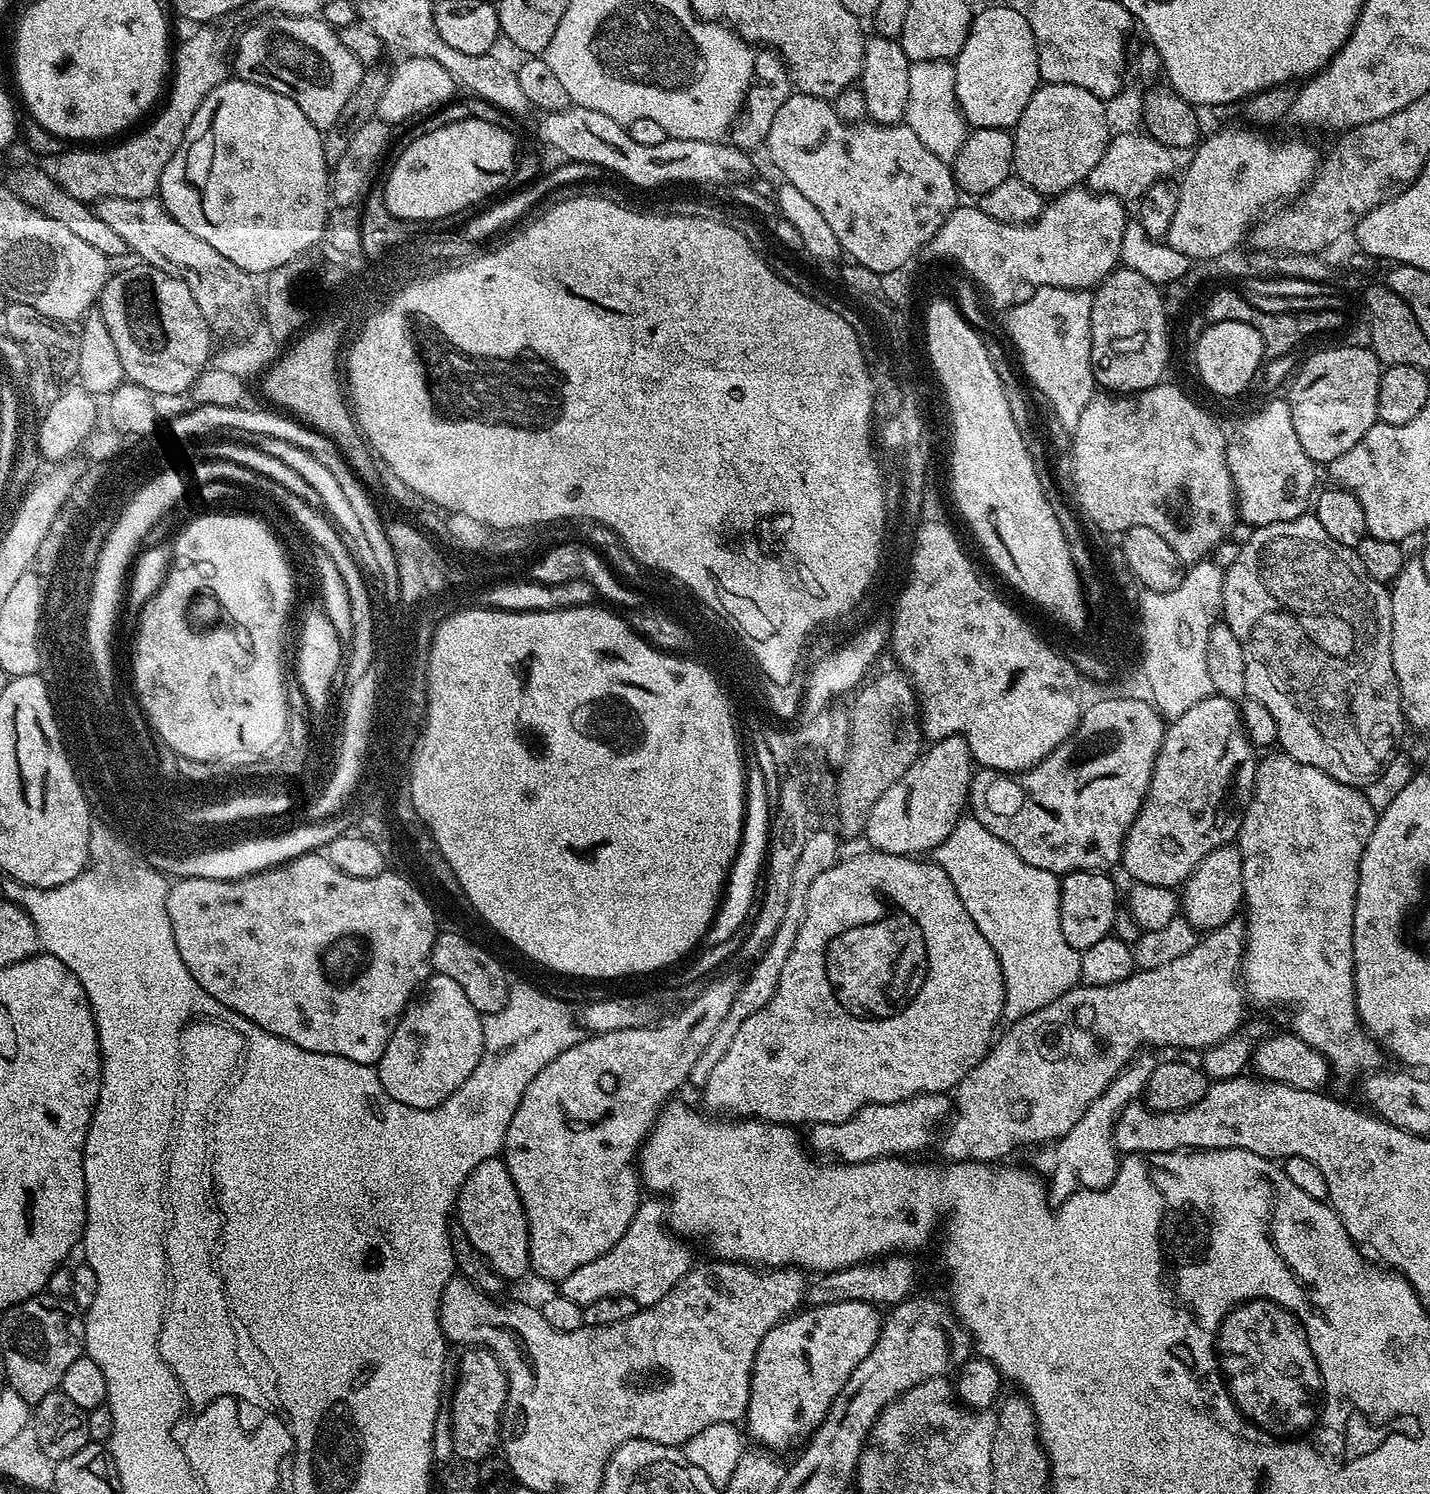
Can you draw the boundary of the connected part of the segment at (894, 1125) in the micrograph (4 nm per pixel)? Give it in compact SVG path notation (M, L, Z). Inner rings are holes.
M923 1092L897 1103L870 1103L862 1106L850 1118L837 1124L811 1125L812 1140L825 1152L825 1157L840 1162L861 1164L883 1156L903 1157L908 1152L930 1145L936 1138L934 1126L954 1108L949 1093Z

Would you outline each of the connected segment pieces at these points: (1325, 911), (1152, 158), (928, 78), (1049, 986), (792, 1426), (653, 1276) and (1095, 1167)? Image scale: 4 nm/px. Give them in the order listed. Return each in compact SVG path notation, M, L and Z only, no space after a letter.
M1272 750L1259 757L1256 766L1256 784L1252 787L1252 796L1244 817L1240 823L1238 847L1242 854L1242 886L1244 887L1244 902L1242 919L1244 922L1244 959L1240 962L1242 987L1247 999L1281 1000L1292 1011L1291 1031L1302 1042L1314 1046L1318 1054L1328 1059L1328 1067L1340 1076L1363 1077L1365 1074L1379 1069L1382 1049L1372 1035L1364 1029L1364 1023L1356 1009L1356 983L1354 982L1354 902L1358 890L1358 866L1362 858L1362 850L1370 838L1376 825L1378 812L1370 806L1367 795L1355 784L1343 784L1303 762L1298 762L1281 750Z
M1147 134L1113 135L1108 141L1107 152L1092 168L1087 179L1091 192L1107 194L1124 202L1145 197L1151 186L1158 181L1169 179L1176 168L1173 149L1162 146Z
M946 60L915 62L910 70L910 94L908 105L904 111L904 120L930 154L938 154L938 158L955 161L958 150L968 137L970 125L965 120L958 106L956 87L954 86L955 67Z
M965 815L950 830L950 838L937 846L934 862L946 870L946 878L954 882L966 914L974 918L974 926L982 930L982 938L994 946L1004 979L1003 1019L1020 1020L1042 1006L1050 1006L1054 998L1077 987L1080 981L1080 955L1062 938L1060 925L1061 877L1050 870L1030 866L1002 838L994 838L982 822Z
M840 1301L837 1305L821 1302L817 1308L805 1307L795 1314L775 1324L760 1340L756 1357L752 1363L752 1381L750 1382L750 1398L746 1413L748 1432L757 1440L759 1447L781 1454L787 1448L799 1449L808 1437L818 1427L820 1414L816 1412L816 1402L832 1402L846 1386L846 1378L874 1350L874 1342L878 1342L882 1316L877 1305L867 1304L864 1301Z
M648 1199L640 1203L630 1226L626 1226L626 1234L618 1238L614 1247L559 1281L559 1295L582 1306L596 1304L607 1296L625 1296L636 1306L647 1306L663 1298L694 1267L692 1252L684 1245L687 1243L670 1231L665 1201Z
M1148 1050L1141 1051L1124 1069L1102 1090L1098 1098L1074 1122L1065 1136L1060 1137L1056 1148L1056 1165L1052 1168L1052 1184L1050 1180L1050 1196L1053 1201L1066 1200L1081 1190L1099 1190L1108 1188L1116 1177L1118 1153L1112 1140L1112 1129L1116 1126L1121 1110L1126 1105L1139 1101L1144 1094L1144 1087L1150 1082L1150 1074L1154 1074L1158 1060Z

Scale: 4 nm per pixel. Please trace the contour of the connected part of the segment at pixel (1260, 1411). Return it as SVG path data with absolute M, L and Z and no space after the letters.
M1262 1299L1246 1300L1237 1304L1225 1316L1216 1332L1216 1358L1232 1401L1240 1409L1241 1416L1255 1427L1283 1438L1291 1432L1300 1432L1303 1428L1311 1429L1317 1423L1322 1407L1324 1380L1310 1350L1304 1322L1289 1308L1284 1308L1272 1300Z

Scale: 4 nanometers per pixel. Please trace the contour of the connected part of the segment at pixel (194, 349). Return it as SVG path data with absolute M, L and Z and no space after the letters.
M136 262L133 268L124 268L121 272L113 271L101 290L98 311L106 322L106 330L110 330L110 338L114 338L125 377L157 397L180 396L183 392L185 395L195 386L200 373L209 367L214 332L198 310L189 287L178 278L143 262Z

